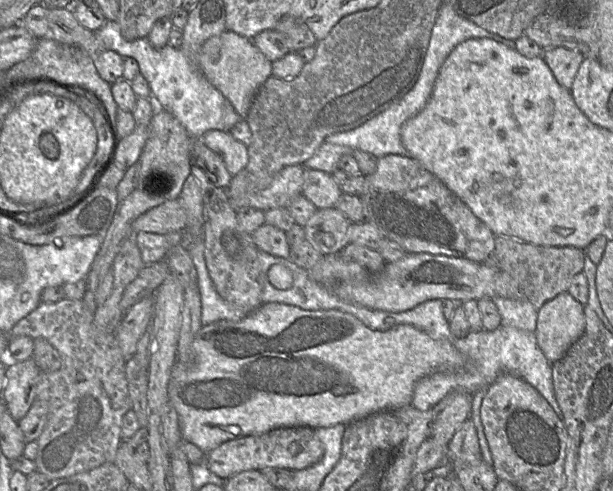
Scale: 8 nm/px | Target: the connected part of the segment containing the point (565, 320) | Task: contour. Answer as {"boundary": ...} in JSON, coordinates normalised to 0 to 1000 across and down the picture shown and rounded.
{"boundary":[[[917,595],[878,631],[874,692],[897,739],[925,719],[954,672],[953,621]]]}

